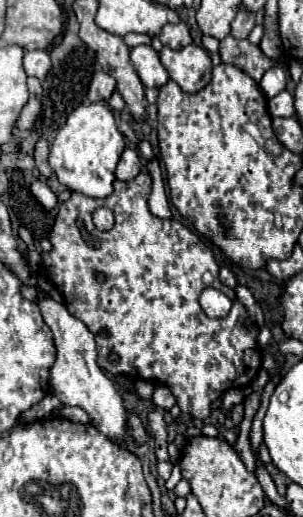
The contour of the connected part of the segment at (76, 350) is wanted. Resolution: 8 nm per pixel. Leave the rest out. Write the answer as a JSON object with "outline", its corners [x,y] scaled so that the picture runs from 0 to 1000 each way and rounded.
{"outline":[[[129,563],[116,586],[129,590],[149,625],[168,632],[175,652],[182,652],[182,671],[188,671],[188,694],[182,694],[182,706],[168,710],[168,756],[175,756],[175,764],[208,783],[254,783],[254,787],[281,791],[300,803],[307,822],[333,838],[347,838],[353,845],[366,845],[373,853],[406,861],[406,845],[413,845],[406,772],[386,760],[373,737],[320,706],[314,652],[300,648],[300,640],[281,632],[274,621],[248,617],[208,586],[168,578],[155,567]]]}

